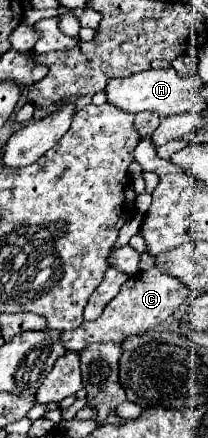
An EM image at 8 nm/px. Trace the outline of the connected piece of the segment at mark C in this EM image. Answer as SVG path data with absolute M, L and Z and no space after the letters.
M150 267L140 271L122 283L118 295L106 305L104 313L96 321L84 321L80 327L62 333L62 343L68 351L82 351L90 343L122 343L128 335L138 335L168 319L186 299L190 297L190 289L184 283L178 283L176 277L162 273L158 267Z

